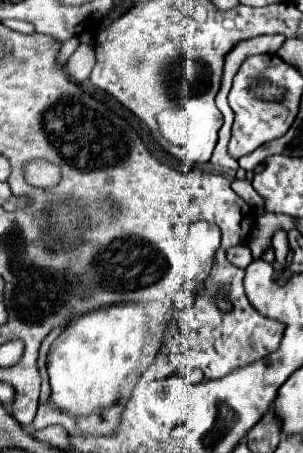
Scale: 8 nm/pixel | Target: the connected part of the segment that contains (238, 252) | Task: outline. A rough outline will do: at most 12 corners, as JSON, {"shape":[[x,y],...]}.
{"shape":[[235,245],[227,251],[227,259],[247,269],[251,251],[247,245]]}

